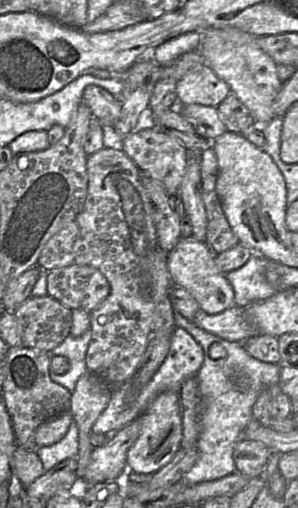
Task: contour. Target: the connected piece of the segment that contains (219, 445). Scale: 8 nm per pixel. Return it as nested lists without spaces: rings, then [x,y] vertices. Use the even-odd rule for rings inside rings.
[[[174,310],[174,319],[176,327],[186,330],[204,351],[203,364],[196,374],[199,392],[203,400],[203,406],[199,412],[198,456],[192,468],[179,481],[186,485],[195,485],[201,482],[221,479],[236,472],[233,460],[234,448],[239,441],[246,439],[246,431],[248,429],[254,430],[260,426],[260,423],[253,417],[253,405],[267,387],[279,383],[281,366],[279,364],[264,363],[253,358],[244,349],[242,343],[230,342],[209,333],[199,328],[193,321],[184,318],[176,310]],[[236,374],[246,374],[249,378],[249,387],[245,391],[240,391],[234,385],[234,376]]]

